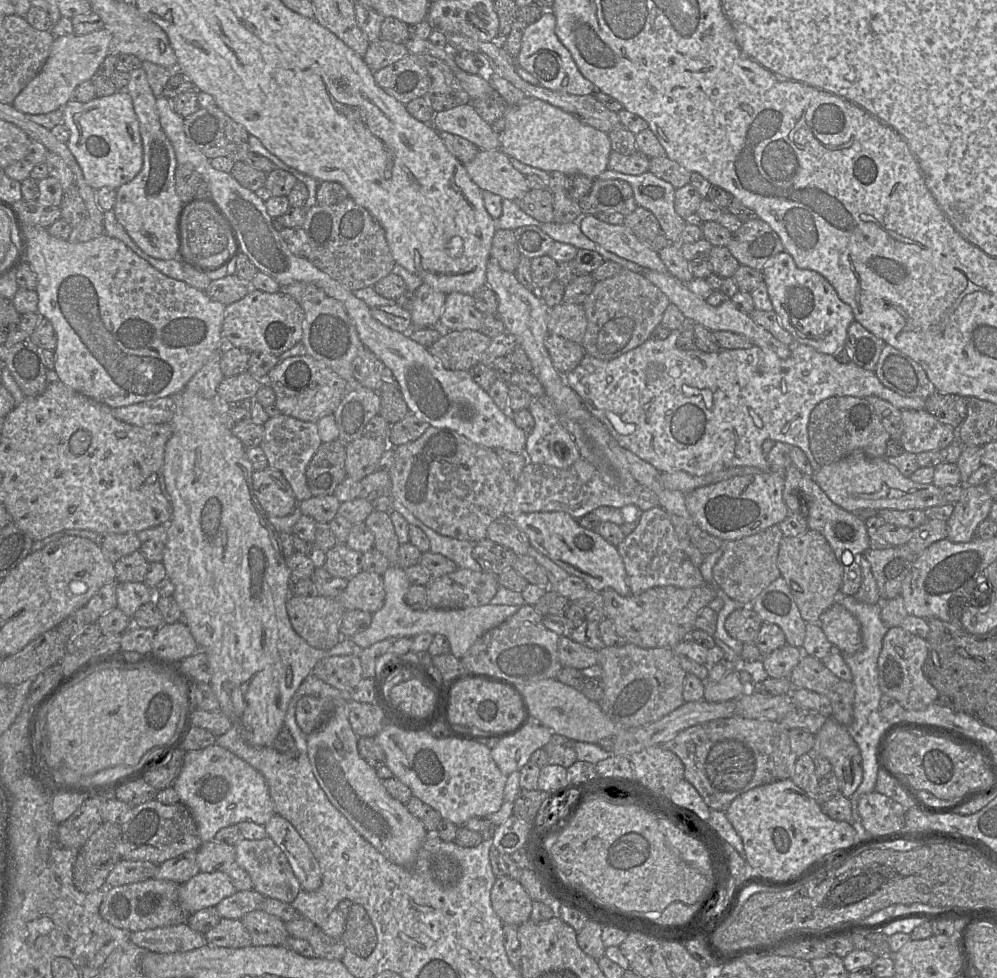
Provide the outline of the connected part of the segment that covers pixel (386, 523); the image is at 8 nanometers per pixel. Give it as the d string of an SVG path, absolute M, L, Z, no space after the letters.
M374 510L365 520L366 526L374 535L374 548L382 553L392 564L397 564L400 546L390 512Z

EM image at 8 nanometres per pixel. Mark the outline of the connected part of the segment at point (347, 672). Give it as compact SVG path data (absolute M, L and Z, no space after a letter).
M339 655L321 659L312 674L343 691L352 691L363 679L358 655Z

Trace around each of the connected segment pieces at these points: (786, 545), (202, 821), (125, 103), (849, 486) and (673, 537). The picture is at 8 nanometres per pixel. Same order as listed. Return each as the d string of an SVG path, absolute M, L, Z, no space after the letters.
M811 529L798 536L783 536L777 565L803 620L806 624L819 623L822 613L838 600L843 576L842 567L829 542L820 532Z
M216 743L185 753L182 769L173 788L180 802L191 812L202 842L213 841L221 828L243 821L265 826L276 814L262 774Z
M126 89L88 102L69 101L62 108L64 123L70 132L67 146L86 182L94 189L118 189L131 181L143 166L143 146L139 121L133 101Z
M853 452L836 462L821 466L813 478L833 503L853 513L882 509L925 510L949 503L942 489L933 483L916 483L888 463L886 458L870 458L863 452Z
M660 506L643 511L635 530L616 547L626 572L631 595L659 586L693 588L705 583L701 571L682 550L668 513Z

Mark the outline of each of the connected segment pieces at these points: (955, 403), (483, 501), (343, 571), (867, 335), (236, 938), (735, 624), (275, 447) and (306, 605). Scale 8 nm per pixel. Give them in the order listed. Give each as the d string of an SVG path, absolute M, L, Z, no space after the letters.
M935 392L926 399L925 409L939 422L958 429L967 415L968 398L974 397Z
M429 426L416 440L394 448L395 462L389 471L390 494L416 518L435 532L458 540L477 543L487 538L488 526L504 515L516 481L503 467L495 450L478 445L457 432Z
M338 543L326 551L323 568L335 577L351 579L363 570L363 554Z
M853 320L847 330L845 348L853 363L868 370L876 370L876 365L886 343Z
M221 918L206 934L207 945L223 948L243 948L251 945L251 937L240 920Z
M744 606L729 614L725 628L733 638L742 643L751 643L755 641L763 623L751 606Z
M280 414L270 417L264 424L264 437L259 446L267 458L268 466L280 471L287 479L298 502L312 497L305 472L321 444L317 423Z
M312 593L290 595L287 612L293 629L311 646L329 650L342 639L340 620L346 609L337 598Z

